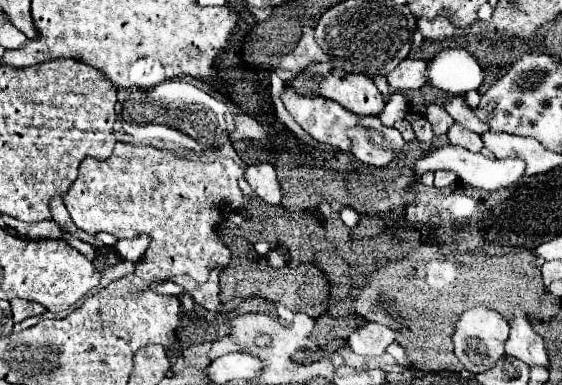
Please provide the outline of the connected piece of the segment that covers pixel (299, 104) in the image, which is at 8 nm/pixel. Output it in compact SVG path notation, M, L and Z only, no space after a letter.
M285 88L281 100L287 112L297 120L297 124L313 138L325 144L339 146L345 152L351 150L351 140L347 138L345 130L357 122L355 114L347 112L333 100L321 96L299 96L291 88Z

